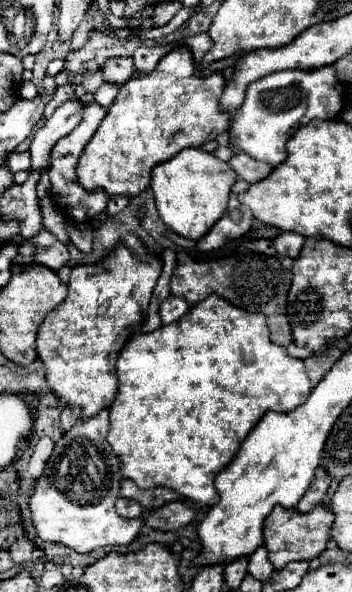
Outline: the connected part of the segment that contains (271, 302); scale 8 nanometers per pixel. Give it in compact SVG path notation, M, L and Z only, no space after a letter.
M264 238L258 240L258 248L256 242L248 240L234 254L208 262L198 262L190 254L178 252L178 262L170 282L170 292L178 298L184 298L190 306L198 304L200 300L204 300L214 292L238 308L262 312L268 316L272 340L280 346L290 346L294 338L286 316L286 296L292 284L292 264L294 264L292 258L280 256L272 240L264 240Z

